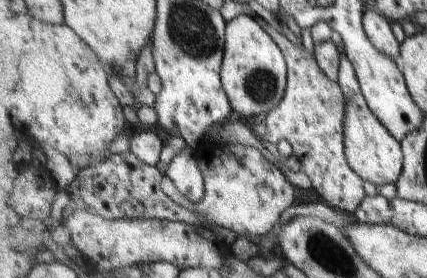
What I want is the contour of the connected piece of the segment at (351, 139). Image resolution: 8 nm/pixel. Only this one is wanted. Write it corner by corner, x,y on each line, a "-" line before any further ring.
342,53
339,83
347,99
347,118
344,123
345,146
348,162
366,182
373,183
377,188
384,184
396,184
403,173
403,143
384,126
383,122
372,112
367,98
360,86
354,64

